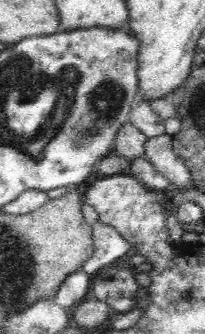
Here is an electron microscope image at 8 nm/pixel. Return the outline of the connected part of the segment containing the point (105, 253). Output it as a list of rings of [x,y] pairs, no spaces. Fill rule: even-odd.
[[[100,221],[92,226],[93,230],[93,254],[83,265],[83,270],[88,275],[96,274],[104,265],[112,265],[124,253],[130,249],[130,241],[126,241],[118,230],[112,226],[102,224]]]

